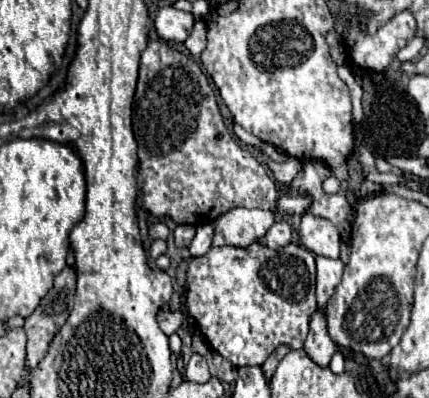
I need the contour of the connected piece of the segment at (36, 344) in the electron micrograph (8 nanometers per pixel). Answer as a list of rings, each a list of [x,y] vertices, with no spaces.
[[[65,268],[57,278],[55,286],[37,306],[37,310],[25,318],[27,332],[27,368],[39,368],[39,362],[45,358],[51,340],[61,330],[65,320],[69,318],[69,310],[73,308],[75,298],[75,270]]]

